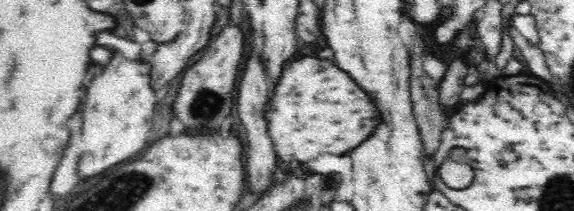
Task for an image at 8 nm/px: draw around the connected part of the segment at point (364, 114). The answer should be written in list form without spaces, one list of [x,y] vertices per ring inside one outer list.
[[[302,56],[284,66],[266,118],[274,152],[284,160],[304,162],[324,152],[338,154],[350,150],[356,142],[368,138],[382,122],[368,94],[362,94],[344,70],[326,58],[320,60],[312,56]]]

